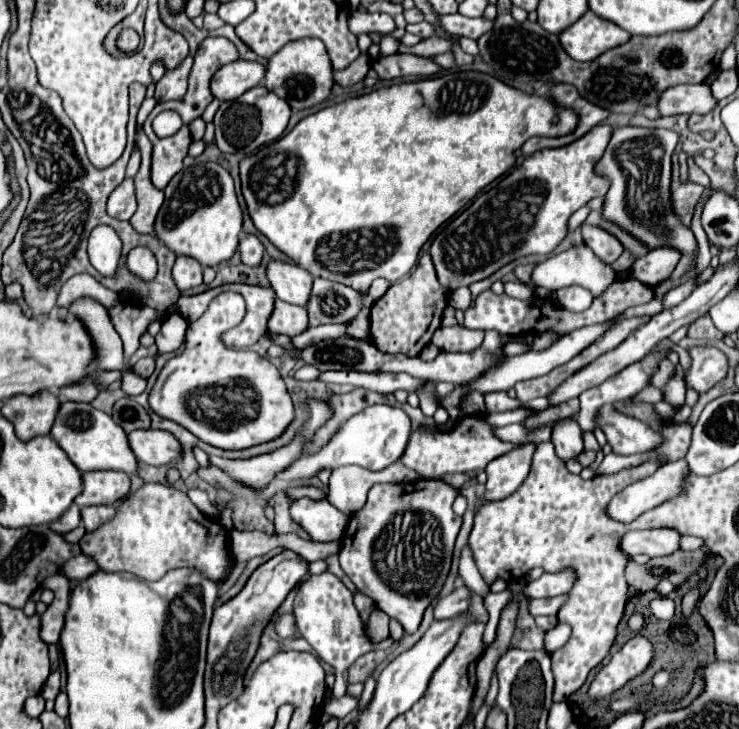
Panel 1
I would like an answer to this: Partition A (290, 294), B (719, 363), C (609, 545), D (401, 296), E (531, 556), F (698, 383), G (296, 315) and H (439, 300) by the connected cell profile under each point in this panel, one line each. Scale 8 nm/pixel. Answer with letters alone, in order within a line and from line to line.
A
B F
C E
D H
G

